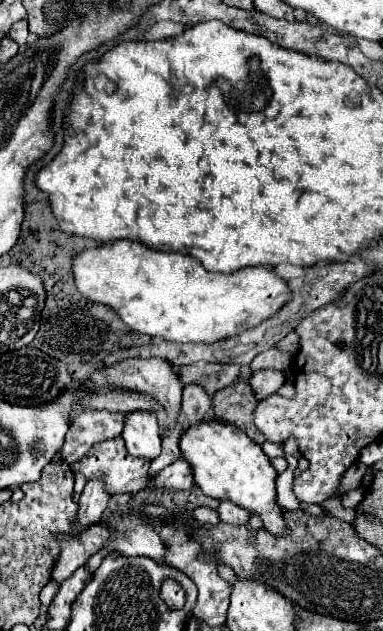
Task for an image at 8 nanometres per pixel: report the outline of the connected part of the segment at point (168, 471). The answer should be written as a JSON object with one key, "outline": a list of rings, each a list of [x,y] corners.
{"outline":[[[179,459],[161,469],[147,483],[153,489],[189,489],[193,485],[193,473],[185,459]]]}

